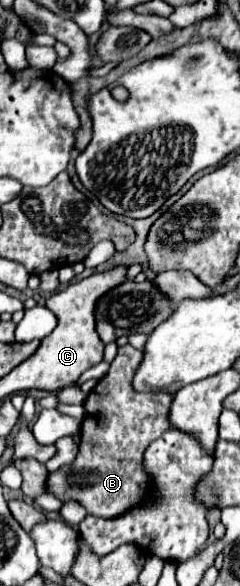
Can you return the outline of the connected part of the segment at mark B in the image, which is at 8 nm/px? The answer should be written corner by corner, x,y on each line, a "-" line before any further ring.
131,344
119,348
107,376
97,382
85,400
85,420
81,426
77,460
53,472
47,482
47,492
53,492
63,502
77,500
89,514
99,518
123,516
151,498
151,476
143,468
143,454
149,442
171,428
169,408
173,394
137,392
131,384
141,360
143,352
135,350

